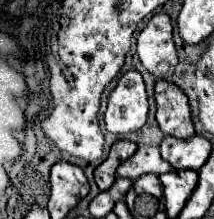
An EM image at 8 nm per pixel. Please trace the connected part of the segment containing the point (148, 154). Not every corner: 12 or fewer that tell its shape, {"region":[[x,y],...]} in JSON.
{"region":[[138,147],[118,167],[118,177],[162,175],[172,167],[160,149]]}

